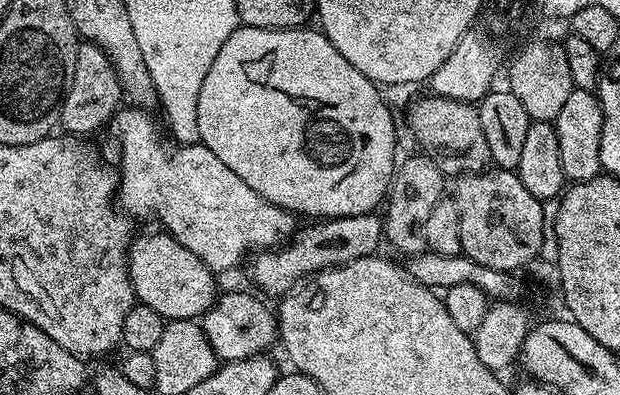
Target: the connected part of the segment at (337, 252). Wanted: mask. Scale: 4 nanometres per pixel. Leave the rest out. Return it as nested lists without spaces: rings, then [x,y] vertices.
[[[374,212],[351,218],[328,218],[308,225],[312,226],[295,229],[289,242],[273,250],[259,250],[249,259],[250,278],[263,290],[263,295],[285,296],[311,274],[377,255],[378,245],[384,242],[384,222]]]

